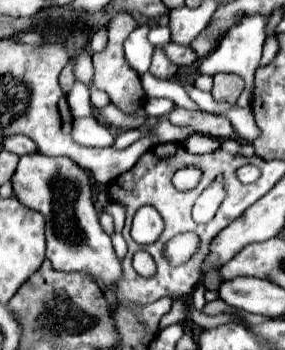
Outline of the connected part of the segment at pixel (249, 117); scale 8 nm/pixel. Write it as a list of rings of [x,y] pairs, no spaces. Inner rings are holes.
[[[236,106],[236,108],[232,108],[232,110],[228,110],[228,112],[224,112],[224,116],[230,120],[230,124],[234,126],[234,132],[238,134],[238,136],[242,136],[244,140],[248,140],[248,142],[252,142],[252,140],[256,140],[258,138],[258,126],[256,126],[256,122],[254,122],[254,114],[252,114],[252,108],[240,108],[240,106]]]

